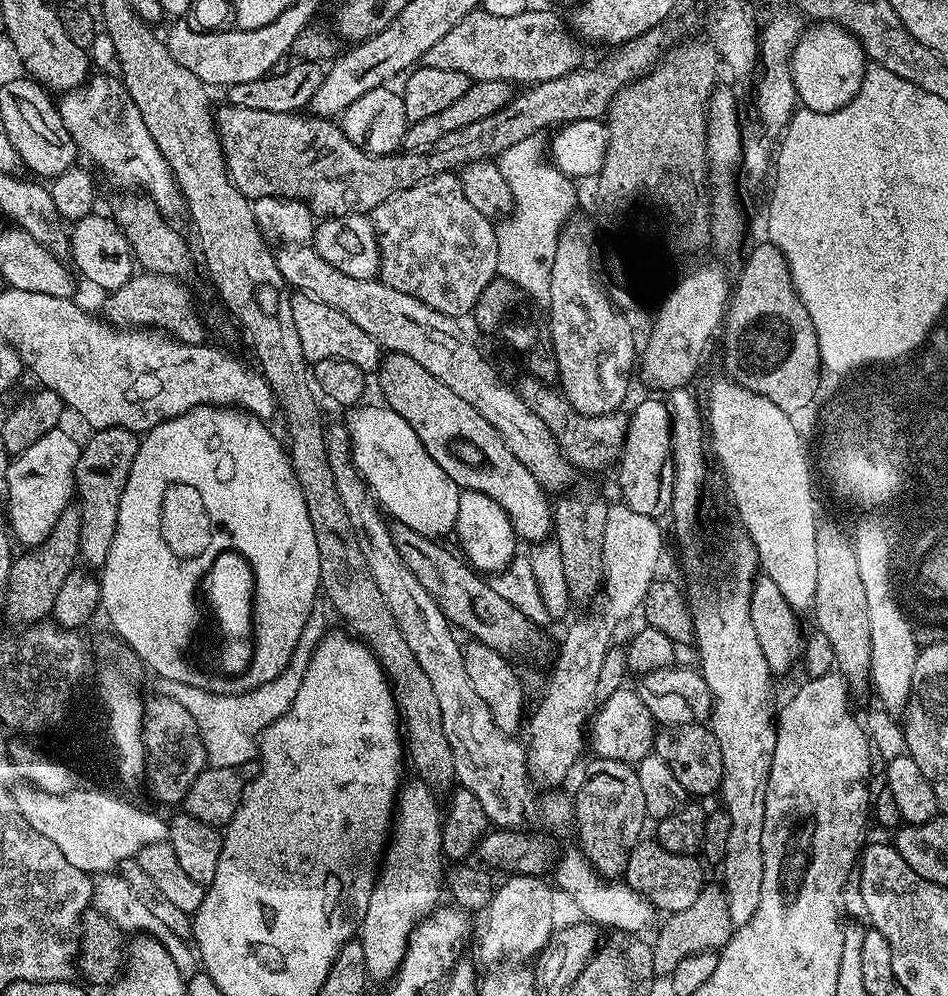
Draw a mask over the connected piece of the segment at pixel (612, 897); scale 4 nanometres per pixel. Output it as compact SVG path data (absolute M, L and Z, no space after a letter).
M573 850L569 856L568 853L561 855L556 862L555 876L555 887L560 887L576 903L577 910L584 915L581 917L601 929L612 928L608 930L615 930L620 934L644 934L652 923L657 923L658 913L645 896L638 895L627 882L613 882L598 875L592 869L592 863L579 851Z

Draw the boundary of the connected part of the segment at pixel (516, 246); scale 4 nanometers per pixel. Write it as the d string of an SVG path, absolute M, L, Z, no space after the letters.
M539 135L516 142L497 157L502 178L510 188L513 209L495 225L498 244L497 275L523 292L542 314L550 306L551 271L557 240L564 224L571 219L578 196L577 184L547 158L546 146Z

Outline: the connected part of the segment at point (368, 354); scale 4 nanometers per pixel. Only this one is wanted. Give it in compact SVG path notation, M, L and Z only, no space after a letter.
M293 295L294 327L298 329L298 339L302 342L302 354L309 362L322 358L342 358L342 362L354 362L365 374L372 374L380 367L382 349L379 344L366 334L346 314L318 302L313 296Z

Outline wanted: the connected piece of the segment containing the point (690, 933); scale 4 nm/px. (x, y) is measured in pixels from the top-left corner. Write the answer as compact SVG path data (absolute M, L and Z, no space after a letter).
M705 883L702 894L686 910L678 910L667 917L664 925L659 925L660 933L656 936L656 944L651 945L652 970L657 977L671 977L672 971L682 962L682 958L690 958L690 954L714 952L724 947L734 931L730 918L730 906L726 902L726 894L719 883Z

